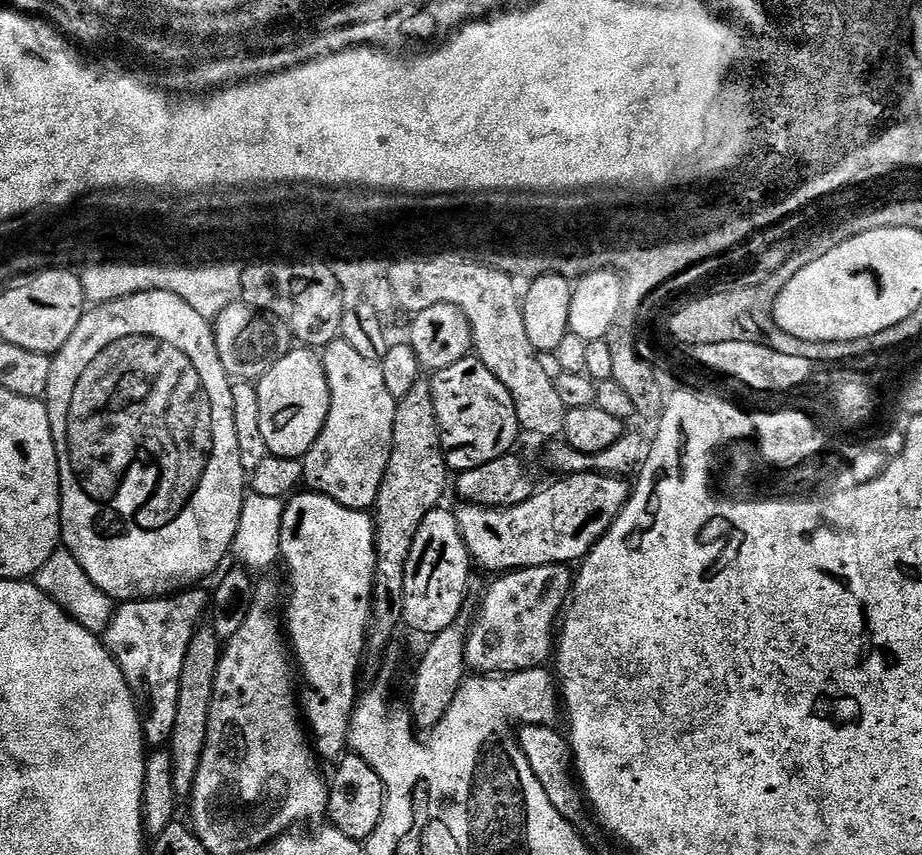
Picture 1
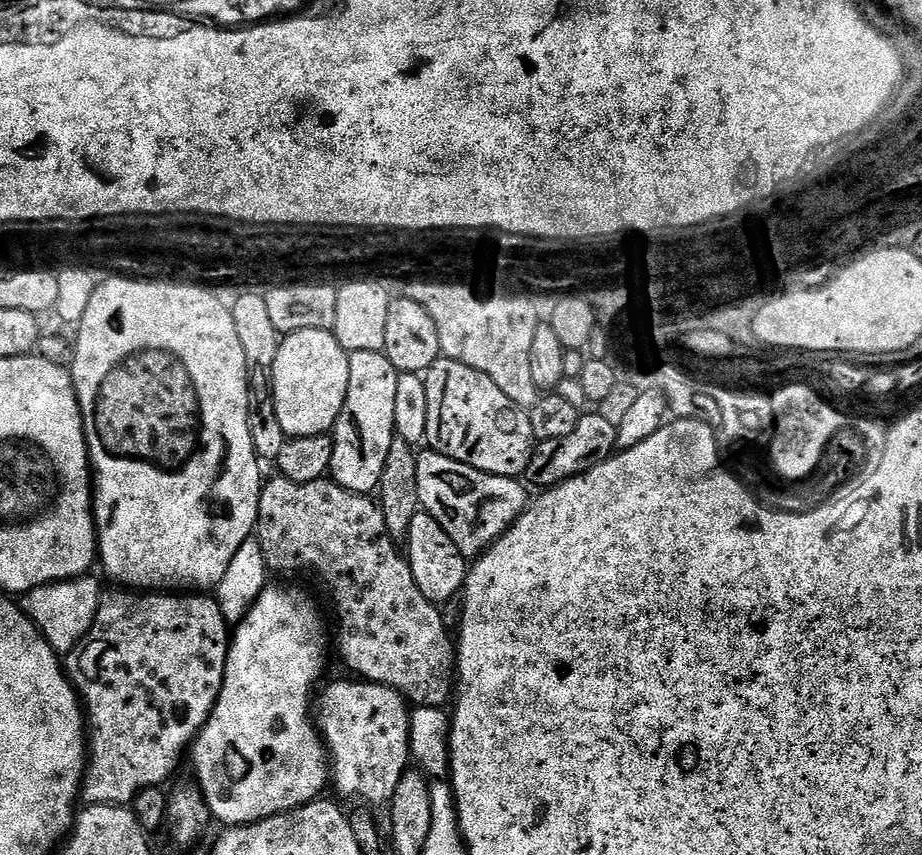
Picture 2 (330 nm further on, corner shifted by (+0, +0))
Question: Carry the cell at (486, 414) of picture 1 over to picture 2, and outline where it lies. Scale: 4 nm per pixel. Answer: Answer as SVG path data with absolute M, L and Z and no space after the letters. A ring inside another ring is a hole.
M440 358L426 372L424 385L428 399L426 444L431 451L446 458L454 458L466 466L474 466L474 470L482 470L486 474L520 478L527 473L534 447L532 417L510 398L506 398L506 394L498 390L491 378L466 366L460 360Z

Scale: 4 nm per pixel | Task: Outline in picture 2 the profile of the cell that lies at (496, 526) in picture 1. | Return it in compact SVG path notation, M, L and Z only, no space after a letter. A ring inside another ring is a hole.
M431 450L421 451L416 457L418 472L418 498L420 508L429 512L434 519L450 534L454 546L465 558L475 558L483 552L487 552L518 519L530 503L530 495L526 489L520 485L519 479L511 476L495 476L486 474L482 470L474 470L474 466L466 466L454 458L446 458L442 454Z

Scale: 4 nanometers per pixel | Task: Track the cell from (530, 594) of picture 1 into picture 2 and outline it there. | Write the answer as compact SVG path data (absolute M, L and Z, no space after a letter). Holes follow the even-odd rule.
M352 680L325 683L324 693L322 688L314 708L315 723L331 756L330 780L334 788L336 784L335 795L341 801L353 800L356 806L387 805L394 790L398 790L398 782L410 768L410 712L407 707L396 708L398 694L393 688Z

